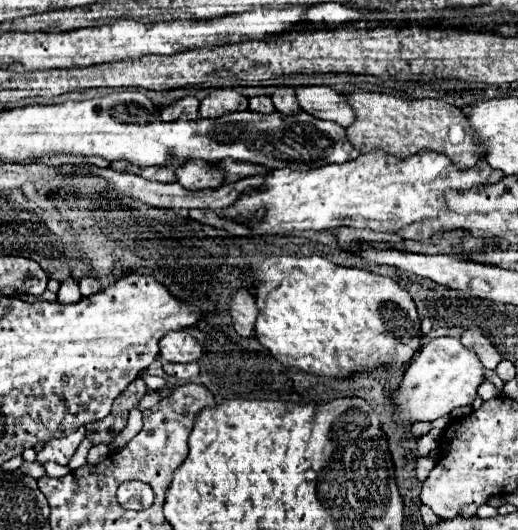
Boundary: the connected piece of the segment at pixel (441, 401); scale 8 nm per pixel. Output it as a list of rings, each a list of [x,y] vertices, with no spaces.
[[[434,338],[418,354],[418,358],[404,370],[398,392],[392,392],[394,406],[392,420],[398,426],[412,426],[414,422],[432,422],[450,414],[456,408],[472,404],[478,384],[484,380],[484,366],[478,356],[464,348],[458,338]]]

